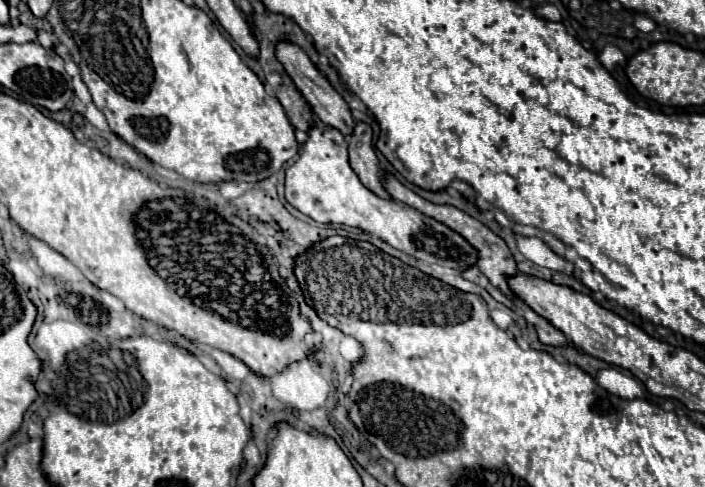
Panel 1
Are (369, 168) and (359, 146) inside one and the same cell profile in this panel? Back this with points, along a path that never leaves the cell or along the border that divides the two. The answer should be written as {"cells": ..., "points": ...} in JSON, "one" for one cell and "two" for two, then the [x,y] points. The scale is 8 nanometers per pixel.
{"cells":"one","points":[[369,166]]}

